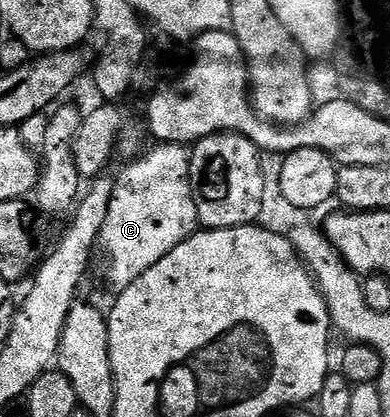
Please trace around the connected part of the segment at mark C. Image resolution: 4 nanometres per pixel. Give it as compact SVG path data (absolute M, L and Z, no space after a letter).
M165 143L156 145L153 151L145 153L141 159L136 159L120 176L115 176L110 197L110 213L106 213L106 225L100 230L99 246L104 247L104 255L108 258L108 283L113 287L113 292L119 293L138 277L150 265L162 261L166 253L178 249L182 241L196 234L200 227L200 218L194 205L192 196L192 178L188 160L190 151L187 146L178 143Z

